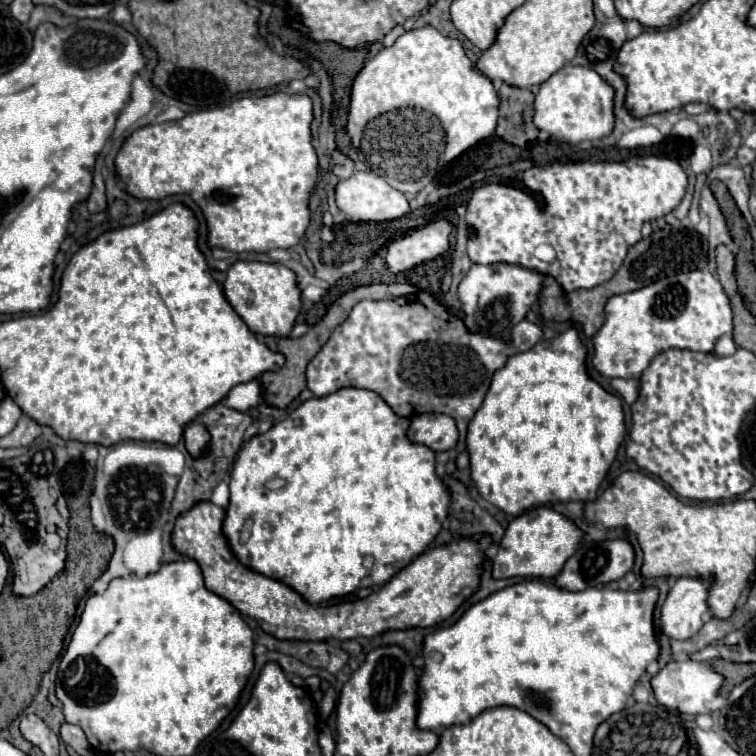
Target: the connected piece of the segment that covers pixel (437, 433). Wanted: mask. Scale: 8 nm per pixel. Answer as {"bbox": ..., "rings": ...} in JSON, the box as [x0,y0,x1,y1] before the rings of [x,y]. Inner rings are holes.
{"bbox":[409,414,457,450],"rings":[[[419,414],[411,418],[409,438],[413,442],[425,444],[431,450],[449,450],[457,444],[455,420],[447,414]]]}

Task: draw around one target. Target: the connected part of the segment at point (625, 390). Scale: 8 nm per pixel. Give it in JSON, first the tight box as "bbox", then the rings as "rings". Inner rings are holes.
{"bbox":[611,378,639,404],"rings":[[[615,378],[611,380],[613,390],[617,390],[617,394],[621,394],[625,398],[627,404],[633,404],[639,398],[639,380],[633,378]]]}

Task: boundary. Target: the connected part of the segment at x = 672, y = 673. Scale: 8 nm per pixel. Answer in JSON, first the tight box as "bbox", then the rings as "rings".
{"bbox":[653,660,725,714],"rings":[[[683,660],[683,662],[669,662],[653,680],[653,692],[655,698],[661,706],[665,708],[675,708],[683,714],[709,714],[711,710],[707,708],[709,702],[713,702],[717,698],[717,692],[721,690],[725,678],[713,668],[711,662],[703,662],[703,660]]]}

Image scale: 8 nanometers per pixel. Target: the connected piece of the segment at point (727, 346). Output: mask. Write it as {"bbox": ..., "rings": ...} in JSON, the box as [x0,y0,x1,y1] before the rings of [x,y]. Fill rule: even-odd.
{"bbox":[715,336,737,356],"rings":[[[721,336],[719,340],[717,340],[717,344],[715,344],[715,354],[717,356],[729,356],[729,354],[733,354],[737,350],[737,344],[733,342],[733,338],[731,336]]]}

